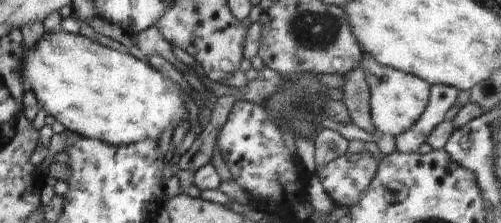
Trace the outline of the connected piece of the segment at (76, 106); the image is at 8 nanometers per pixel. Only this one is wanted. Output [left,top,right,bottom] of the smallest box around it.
[21,31,189,146]

